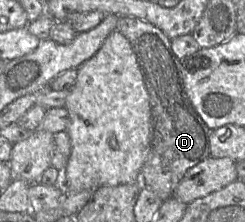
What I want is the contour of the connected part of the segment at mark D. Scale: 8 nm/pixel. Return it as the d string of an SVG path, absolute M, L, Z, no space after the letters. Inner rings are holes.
M119 16L116 30L130 42L150 98L152 138L147 158L141 169L141 183L143 187L151 189L164 201L173 196L175 188L187 170L210 156L209 137L211 129L197 113L186 93L183 65L171 48L171 39L155 25L136 17Z

